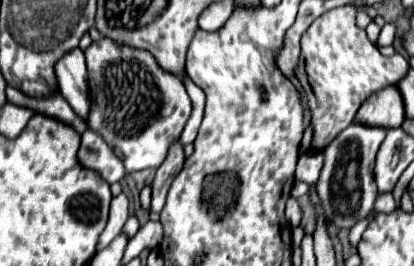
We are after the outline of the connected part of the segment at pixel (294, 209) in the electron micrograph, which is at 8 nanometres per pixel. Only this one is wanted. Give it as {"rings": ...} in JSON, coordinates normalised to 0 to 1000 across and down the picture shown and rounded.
{"rings":[[[698,744],[688,778],[688,816],[698,838],[708,838],[708,853],[722,853],[727,838],[727,778],[717,752]]]}

